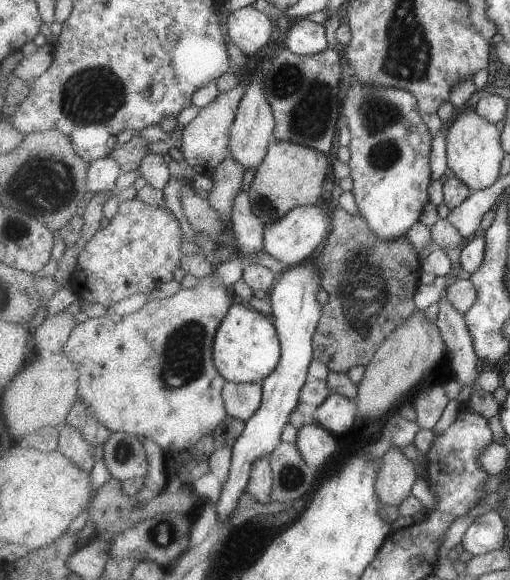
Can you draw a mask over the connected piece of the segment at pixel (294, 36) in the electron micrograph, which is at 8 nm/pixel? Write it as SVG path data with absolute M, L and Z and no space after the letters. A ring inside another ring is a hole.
M309 17L295 19L285 37L285 45L301 56L314 55L330 47L324 24L316 23Z

